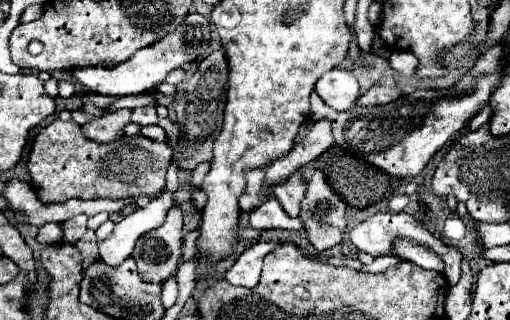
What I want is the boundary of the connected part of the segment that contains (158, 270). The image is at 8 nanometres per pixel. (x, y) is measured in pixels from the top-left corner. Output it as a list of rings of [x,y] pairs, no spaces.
[[[174,205],[164,223],[136,241],[132,253],[140,279],[146,283],[164,283],[180,265],[182,257],[182,211]]]

